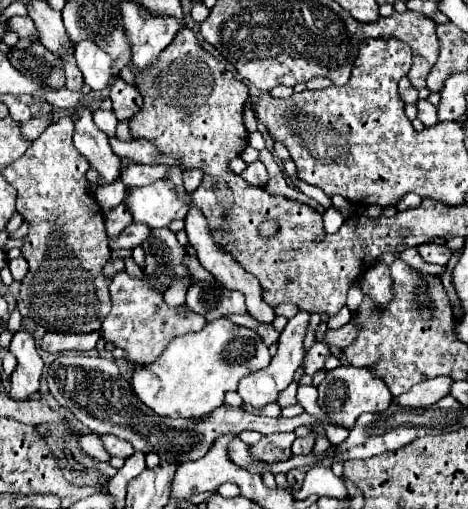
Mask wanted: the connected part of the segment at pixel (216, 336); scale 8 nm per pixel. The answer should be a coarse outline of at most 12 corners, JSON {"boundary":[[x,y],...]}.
{"boundary":[[216,319],[174,337],[130,383],[160,417],[204,417],[268,363]]}

